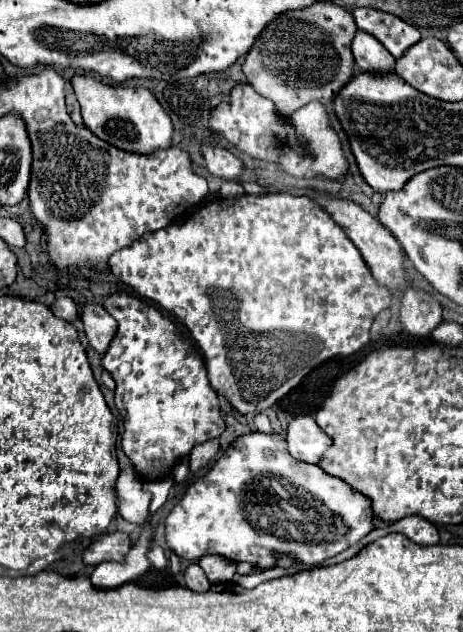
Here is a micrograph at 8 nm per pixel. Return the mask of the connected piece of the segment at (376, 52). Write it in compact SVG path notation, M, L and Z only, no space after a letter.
M359 31L353 39L353 55L355 55L355 63L363 69L363 71L375 71L375 73L389 73L395 69L395 57L391 57L391 53L387 53L387 49L383 49L383 45L379 45L379 41L375 41L375 37Z

